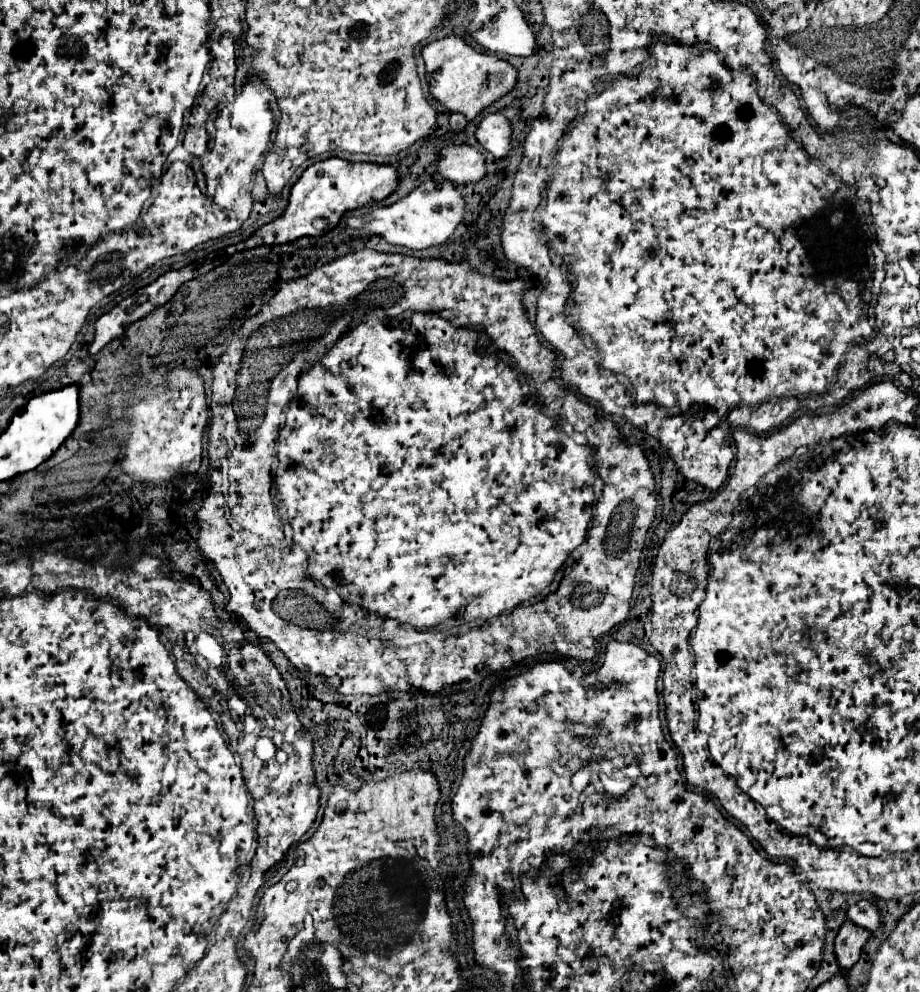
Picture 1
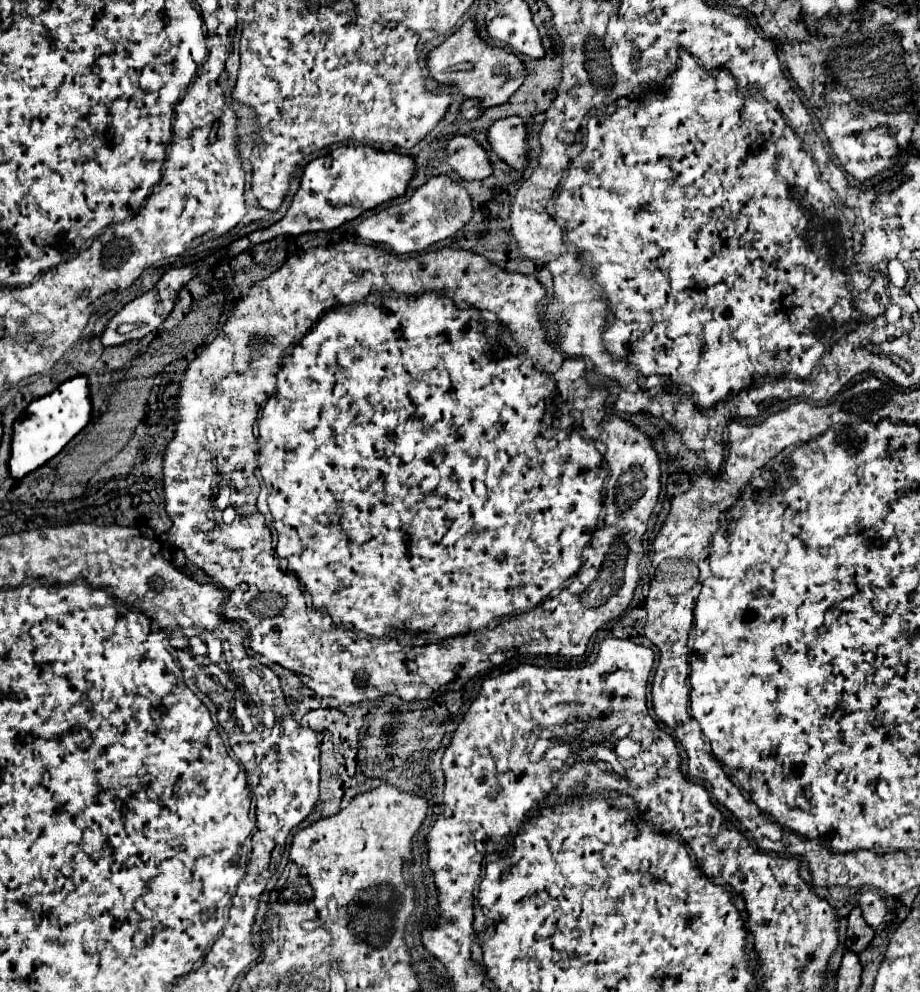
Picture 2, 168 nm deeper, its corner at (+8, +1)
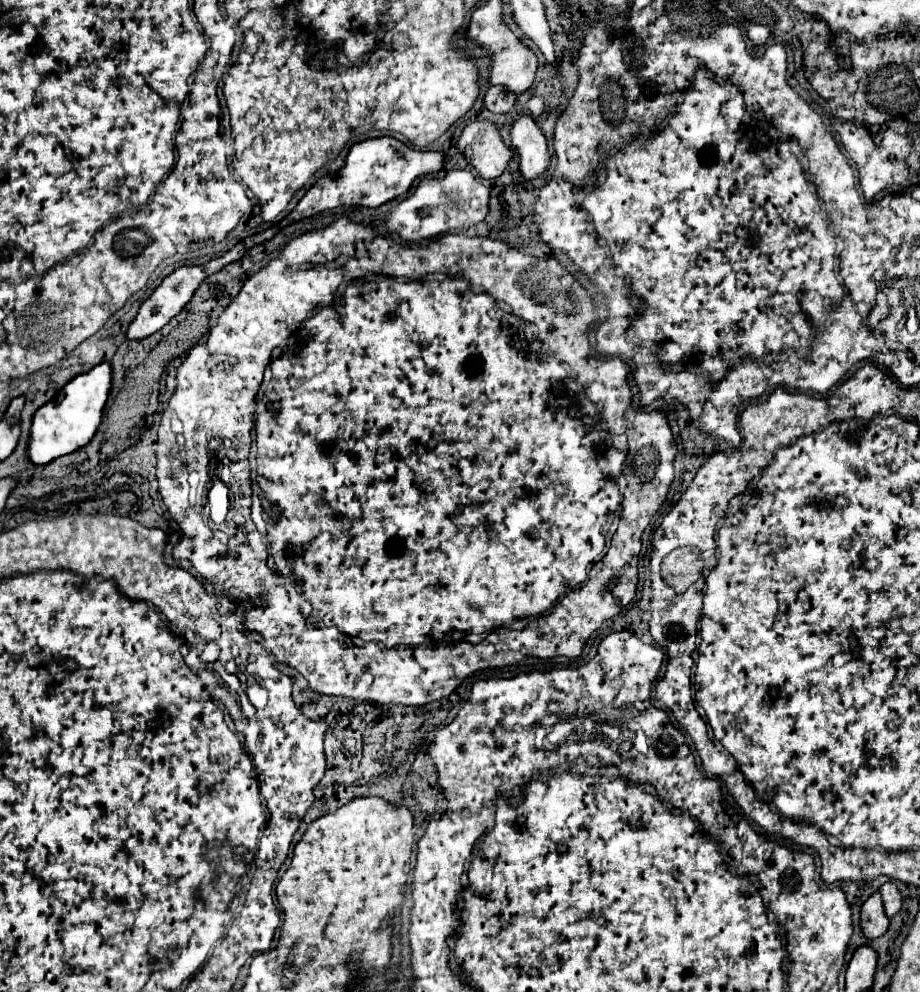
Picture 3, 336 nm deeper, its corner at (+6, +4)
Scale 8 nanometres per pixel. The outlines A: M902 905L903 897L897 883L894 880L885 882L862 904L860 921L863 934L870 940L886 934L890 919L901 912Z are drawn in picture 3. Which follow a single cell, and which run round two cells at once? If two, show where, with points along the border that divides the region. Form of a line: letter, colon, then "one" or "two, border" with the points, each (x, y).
A: two, border (879, 891), (878, 894), (882, 900), (882, 907), (889, 919)

